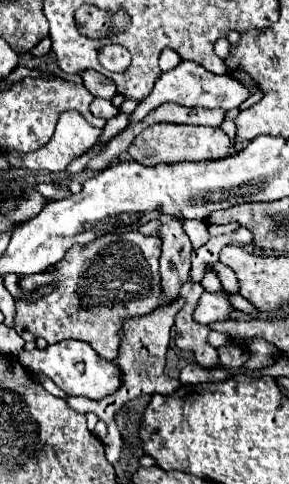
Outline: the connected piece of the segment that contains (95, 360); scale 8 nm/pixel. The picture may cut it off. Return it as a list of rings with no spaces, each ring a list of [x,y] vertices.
[[[61,341],[61,343],[49,345],[45,349],[21,351],[17,355],[17,359],[27,371],[45,373],[67,395],[83,395],[93,401],[99,401],[107,395],[113,395],[121,385],[121,371],[117,367],[117,363],[113,363],[105,357],[99,357],[97,351],[85,341]]]

